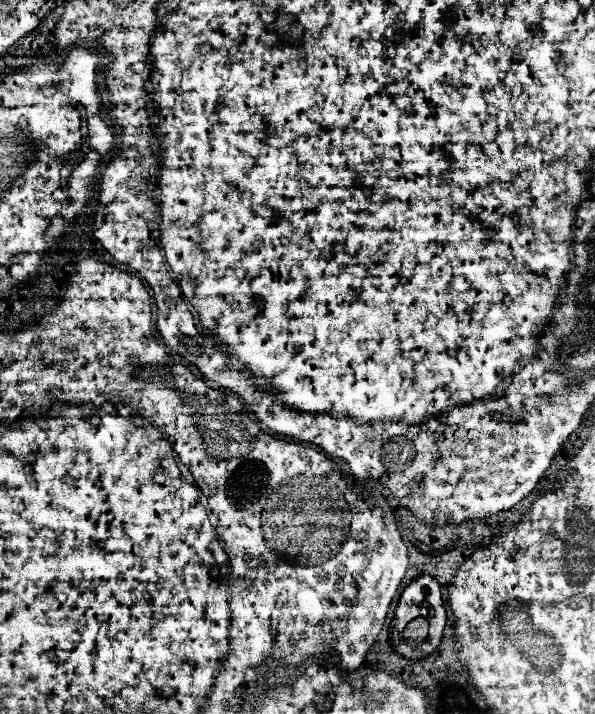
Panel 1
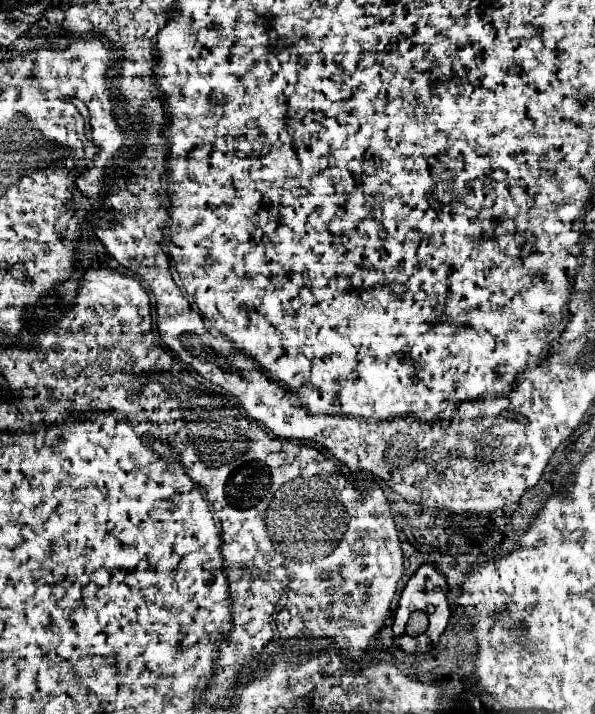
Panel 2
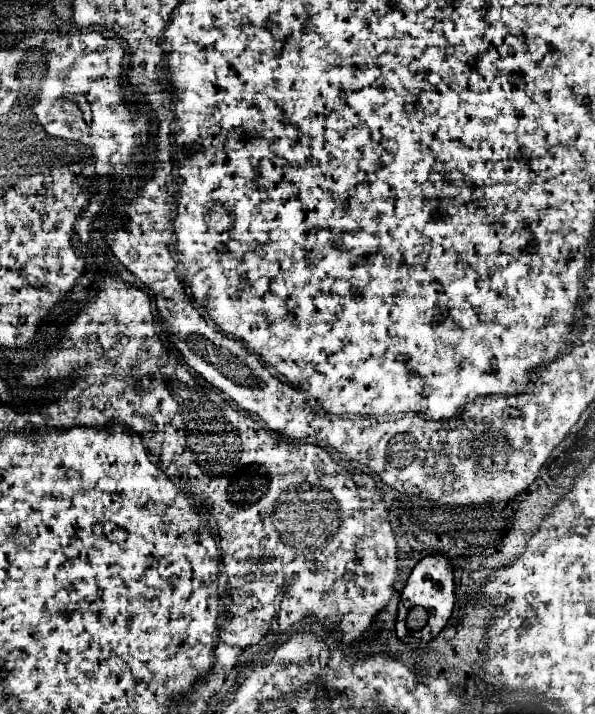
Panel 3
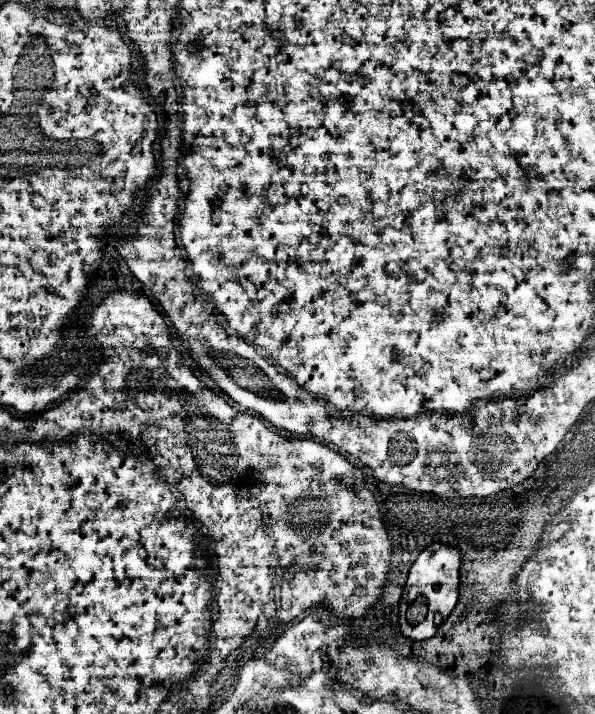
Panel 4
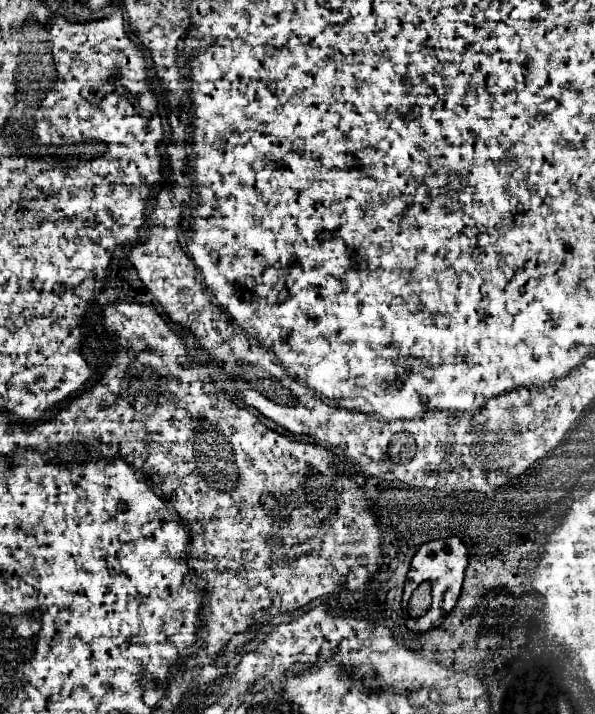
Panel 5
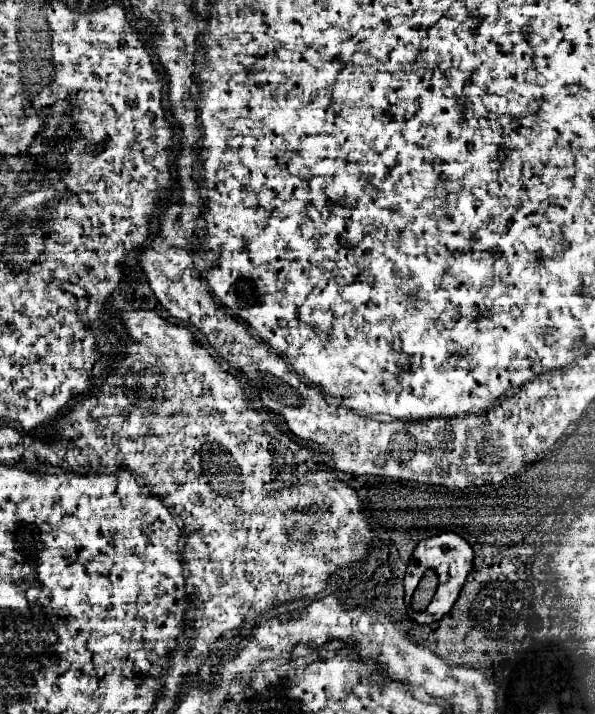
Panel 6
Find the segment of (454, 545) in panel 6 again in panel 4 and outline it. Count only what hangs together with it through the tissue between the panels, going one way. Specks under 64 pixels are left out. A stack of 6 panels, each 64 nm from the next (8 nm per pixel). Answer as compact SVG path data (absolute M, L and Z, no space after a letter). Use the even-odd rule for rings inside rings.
M430 544L418 556L418 560L414 562L414 566L410 568L406 586L402 590L402 600L400 600L400 632L402 632L402 636L412 638L412 640L428 640L428 638L432 638L436 634L438 626L450 616L452 608L456 606L456 600L458 600L458 584L460 584L458 572L460 572L460 552L458 552L458 548L452 548L452 546L446 546L446 544ZM420 596L426 598L428 616L426 616L426 620L422 624L410 626L406 622L406 618L404 618L406 606L412 604Z

